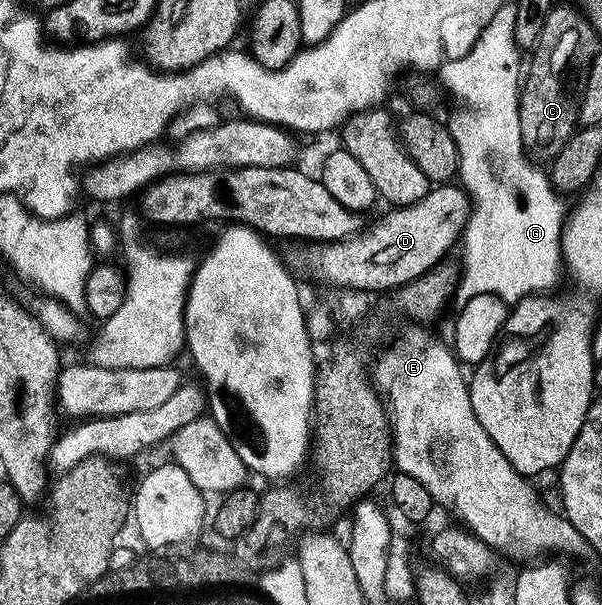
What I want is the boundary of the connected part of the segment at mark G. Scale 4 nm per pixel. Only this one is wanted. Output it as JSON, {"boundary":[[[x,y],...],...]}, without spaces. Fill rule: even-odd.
{"boundary":[[[492,22],[488,24],[483,34],[474,44],[474,48],[461,59],[448,59],[437,72],[437,78],[440,87],[447,93],[452,94],[463,103],[469,105],[469,110],[463,110],[459,114],[453,115],[447,120],[447,127],[455,142],[458,152],[457,180],[463,191],[469,195],[472,203],[471,217],[468,220],[463,235],[461,237],[461,248],[463,246],[463,272],[460,271],[459,279],[454,292],[454,301],[458,305],[463,305],[471,298],[479,295],[493,295],[500,298],[509,306],[518,305],[524,298],[532,297],[538,294],[548,293],[559,280],[559,276],[563,274],[563,261],[561,253],[561,237],[564,225],[567,220],[567,209],[562,202],[564,200],[551,183],[548,173],[537,167],[525,153],[521,140],[521,123],[519,123],[519,94],[523,80],[523,64],[521,66],[521,54],[519,47],[515,42],[514,24],[506,26],[494,26]]]}

